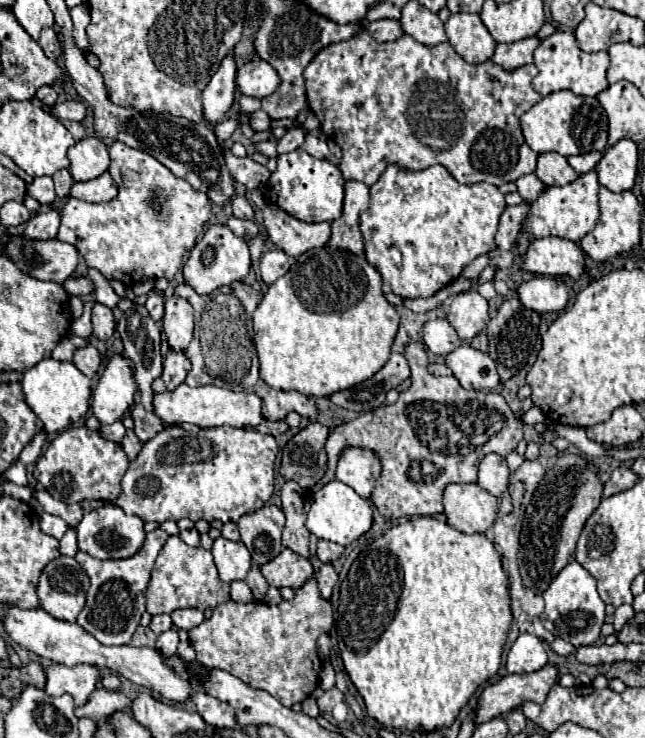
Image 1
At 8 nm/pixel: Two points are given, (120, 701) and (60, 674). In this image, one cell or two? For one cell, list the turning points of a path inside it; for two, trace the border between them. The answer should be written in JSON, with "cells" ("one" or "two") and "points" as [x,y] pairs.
{"cells":"two","points":[[76,706],[84,705],[87,702],[89,695],[91,695],[91,693],[96,688],[98,688],[99,685]]}

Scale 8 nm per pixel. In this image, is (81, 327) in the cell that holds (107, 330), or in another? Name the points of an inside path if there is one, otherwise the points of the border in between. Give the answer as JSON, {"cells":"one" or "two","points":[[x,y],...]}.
{"cells":"two","points":[[92,335],[91,315],[92,306],[94,305],[94,302]]}

